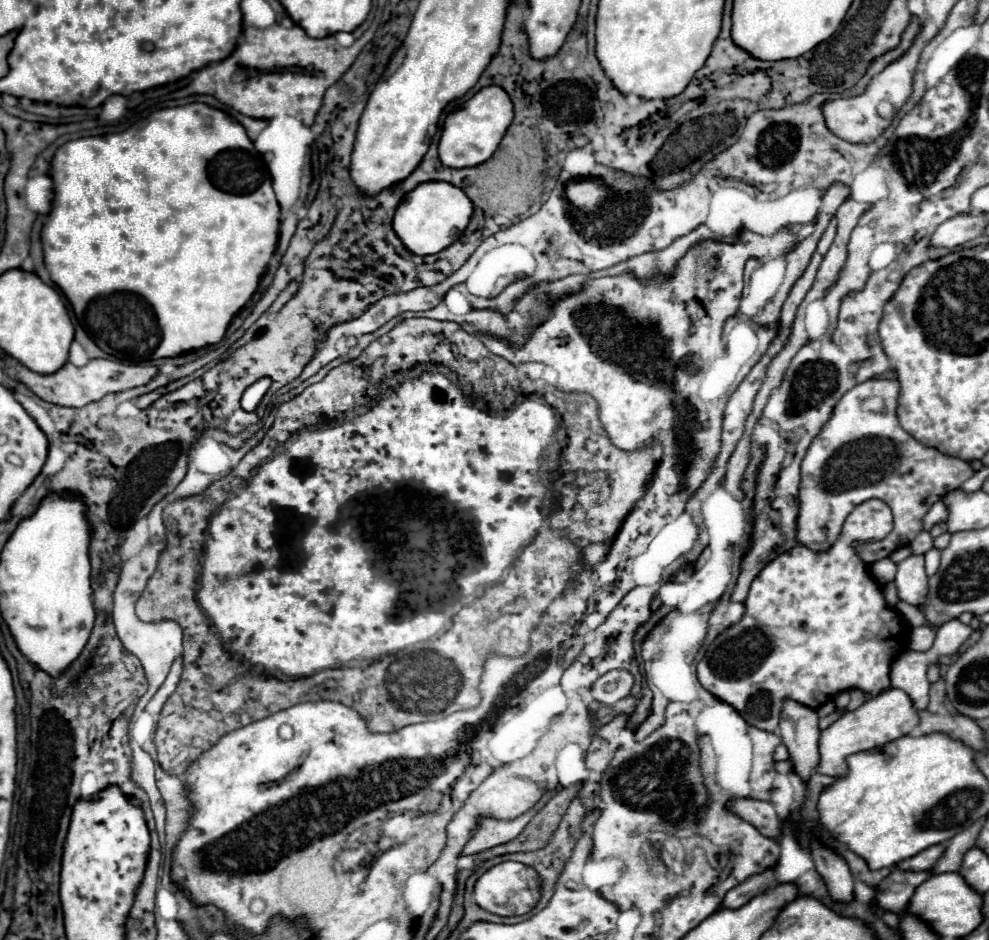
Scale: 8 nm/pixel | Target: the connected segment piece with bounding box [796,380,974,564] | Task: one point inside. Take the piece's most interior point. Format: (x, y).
(863, 442)

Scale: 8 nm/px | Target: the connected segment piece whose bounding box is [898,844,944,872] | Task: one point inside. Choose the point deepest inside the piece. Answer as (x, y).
(926, 860)

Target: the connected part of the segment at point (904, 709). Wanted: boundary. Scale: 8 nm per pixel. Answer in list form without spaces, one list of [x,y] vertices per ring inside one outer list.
[[[888,688],[880,696],[864,702],[856,712],[846,712],[830,728],[820,732],[820,774],[830,774],[832,778],[844,778],[848,774],[846,758],[862,750],[882,750],[886,744],[906,736],[918,726],[920,714],[912,698],[900,688]]]

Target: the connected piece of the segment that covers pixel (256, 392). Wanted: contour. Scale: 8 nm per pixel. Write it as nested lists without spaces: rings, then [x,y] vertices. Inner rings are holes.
[[[260,378],[258,382],[254,382],[242,396],[242,410],[254,412],[262,402],[264,394],[268,392],[268,388],[270,388],[270,378]]]

